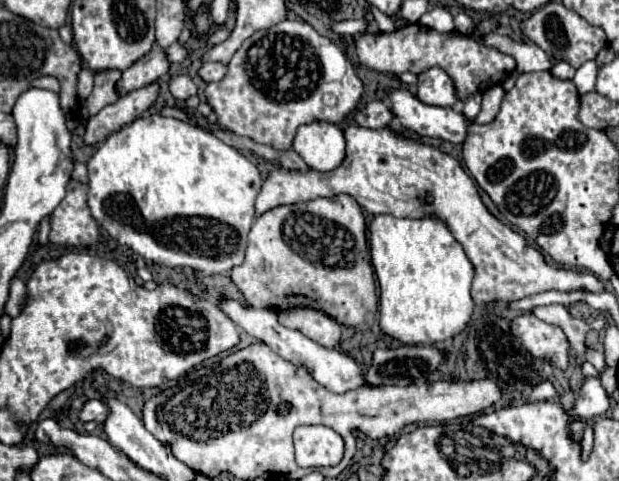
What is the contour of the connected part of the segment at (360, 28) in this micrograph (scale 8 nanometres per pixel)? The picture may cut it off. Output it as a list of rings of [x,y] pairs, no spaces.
[[[347,20],[347,22],[333,22],[329,28],[337,34],[353,36],[357,33],[363,34],[363,32],[367,30],[367,24],[365,24],[363,20],[361,20],[361,22],[357,22],[357,20]]]

